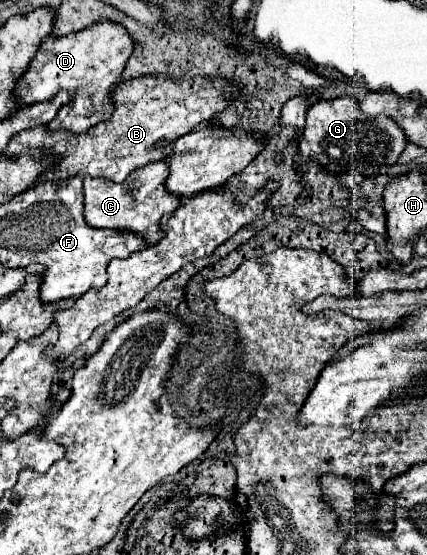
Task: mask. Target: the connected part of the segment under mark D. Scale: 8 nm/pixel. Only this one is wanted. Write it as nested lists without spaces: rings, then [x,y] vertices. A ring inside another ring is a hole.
[[[98,21],[82,31],[62,35],[62,37],[46,37],[32,59],[28,71],[18,79],[16,97],[26,105],[48,101],[60,89],[70,93],[70,103],[64,105],[56,119],[48,125],[50,131],[68,129],[74,133],[84,133],[92,125],[110,119],[114,113],[114,103],[110,99],[114,87],[122,81],[122,71],[126,61],[134,53],[134,39],[132,35],[114,21]]]

